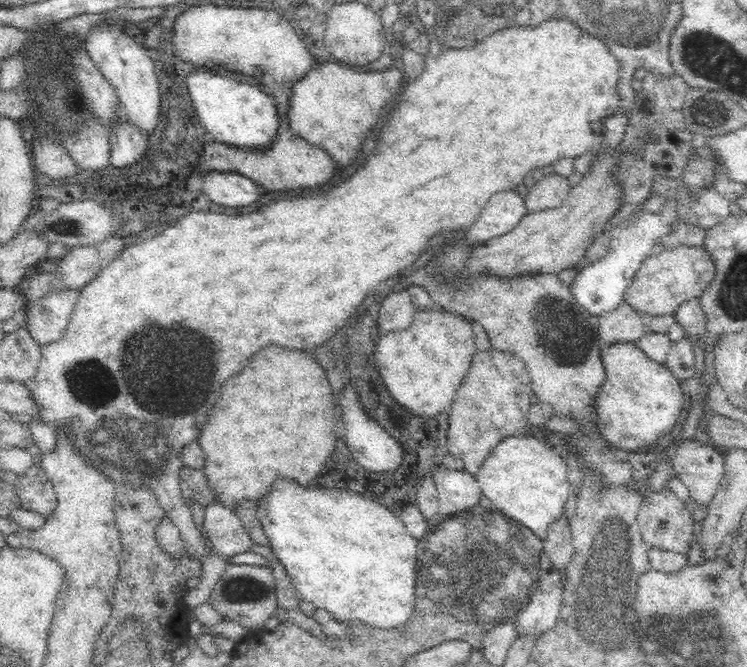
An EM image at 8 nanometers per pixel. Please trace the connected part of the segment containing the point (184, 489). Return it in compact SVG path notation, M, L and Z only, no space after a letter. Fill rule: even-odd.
M184 467L181 470L180 490L182 503L190 510L196 504L204 509L214 503L223 504L221 502L221 492L218 492L209 483L209 476L206 474L205 469Z

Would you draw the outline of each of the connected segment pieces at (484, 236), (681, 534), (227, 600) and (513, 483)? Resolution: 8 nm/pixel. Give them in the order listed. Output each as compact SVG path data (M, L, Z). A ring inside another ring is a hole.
M515 189L497 192L490 196L478 218L468 226L466 238L486 242L503 236L514 230L526 214L525 197Z
M663 488L659 492L654 491L643 497L638 523L642 536L649 545L651 544L651 546L657 546L664 550L687 553L693 540L692 532L694 532L696 521L684 503L668 488Z
M227 563L222 576L208 592L206 602L224 618L239 622L248 632L255 633L275 614L277 608L274 577L271 568L260 565Z
M514 434L490 448L475 479L482 493L492 501L492 508L518 520L545 539L549 524L565 511L564 504L571 491L568 468L560 448L549 448L532 436Z

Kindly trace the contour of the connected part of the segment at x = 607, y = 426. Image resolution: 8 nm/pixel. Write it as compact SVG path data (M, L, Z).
M616 340L602 344L598 356L602 361L603 380L587 406L590 423L612 449L648 450L660 435L671 433L676 424L683 404L680 380L663 365L650 360L635 341Z

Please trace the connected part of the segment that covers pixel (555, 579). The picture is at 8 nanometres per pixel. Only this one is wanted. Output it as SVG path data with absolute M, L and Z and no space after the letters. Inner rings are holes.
M544 552L539 564L539 580L535 584L531 600L522 612L516 614L518 634L540 632L552 628L561 611L563 581L560 568Z

